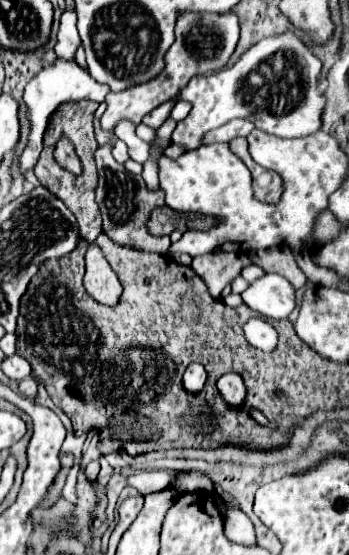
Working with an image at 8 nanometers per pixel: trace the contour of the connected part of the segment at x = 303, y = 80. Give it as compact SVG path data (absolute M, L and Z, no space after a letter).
M290 32L260 40L234 66L188 82L178 98L190 102L192 110L176 124L172 142L182 144L184 150L194 150L202 146L206 132L234 118L250 120L256 128L280 138L300 138L320 130L320 112L324 108L318 90L320 66L320 60Z

